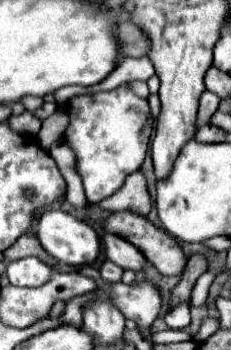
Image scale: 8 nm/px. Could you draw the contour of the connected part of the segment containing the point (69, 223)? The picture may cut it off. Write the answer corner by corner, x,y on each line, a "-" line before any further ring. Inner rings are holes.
49,209
45,211
39,221
37,221
37,239
41,241
43,249
55,257
57,261
61,263
67,263
67,265
91,265
99,251
101,251
101,243
99,243
99,237
95,233
93,227
89,227
85,221
61,211
61,209

